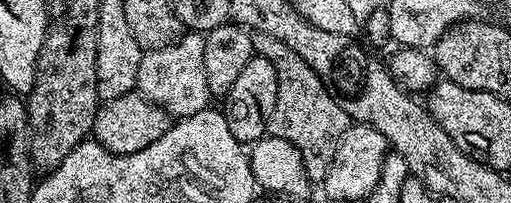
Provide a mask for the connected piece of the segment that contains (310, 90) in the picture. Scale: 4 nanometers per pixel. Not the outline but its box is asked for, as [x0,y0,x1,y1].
[252,32,350,182]

